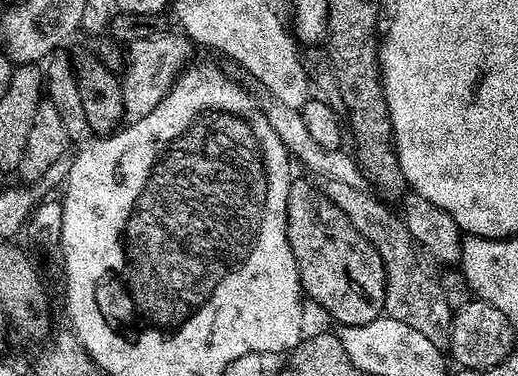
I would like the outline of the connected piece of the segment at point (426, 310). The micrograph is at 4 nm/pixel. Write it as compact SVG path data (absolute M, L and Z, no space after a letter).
M325 178L322 190L338 209L350 217L354 229L373 243L382 257L382 265L386 273L386 297L384 298L384 315L394 321L402 321L410 325L410 329L418 329L418 333L441 349L447 348L450 341L450 329L454 310L446 305L442 289L437 283L437 276L432 273L433 260L414 241L414 237L406 229L403 218L396 215L371 190L364 187L346 185L343 181Z

